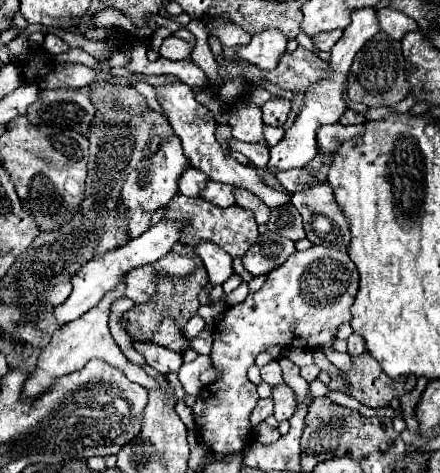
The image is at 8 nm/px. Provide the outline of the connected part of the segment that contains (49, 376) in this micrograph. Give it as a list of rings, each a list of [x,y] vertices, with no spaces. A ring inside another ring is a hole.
[[[121,278],[119,284],[111,292],[107,292],[95,308],[91,308],[81,318],[77,318],[77,320],[73,320],[73,322],[69,322],[69,324],[65,324],[65,326],[61,326],[59,330],[53,332],[51,342],[41,350],[41,356],[37,360],[37,368],[29,374],[29,378],[23,384],[21,400],[37,400],[39,396],[43,396],[55,384],[55,378],[61,378],[61,376],[67,376],[75,370],[81,370],[93,358],[105,360],[113,368],[121,370],[131,382],[137,382],[137,384],[145,386],[147,390],[163,390],[161,384],[157,384],[157,380],[151,378],[141,366],[137,366],[137,364],[133,364],[131,360],[125,358],[125,354],[121,352],[121,348],[117,346],[117,342],[113,340],[113,336],[109,332],[111,306],[113,306],[115,300],[119,300],[123,296],[125,296],[125,278]]]

